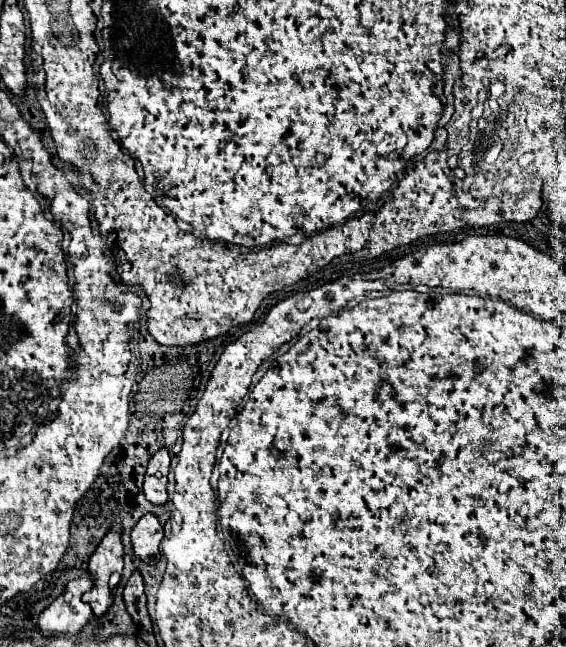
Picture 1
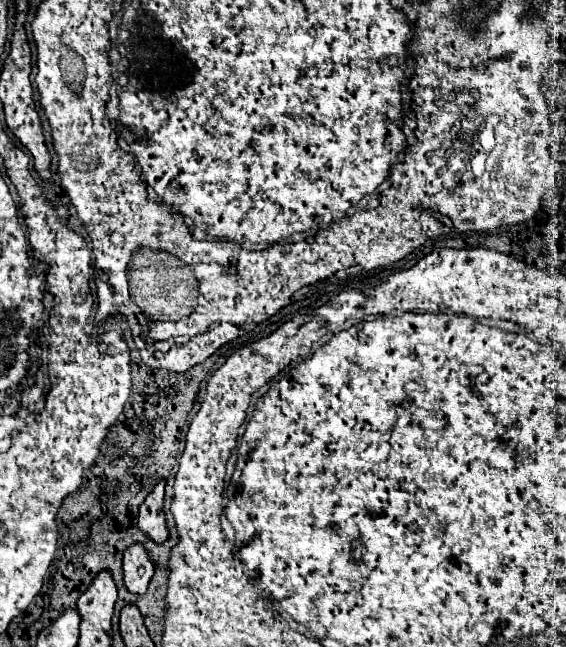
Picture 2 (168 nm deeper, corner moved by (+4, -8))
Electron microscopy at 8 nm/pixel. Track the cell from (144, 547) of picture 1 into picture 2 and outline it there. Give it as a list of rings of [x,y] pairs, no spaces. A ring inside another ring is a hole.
[[[140,544],[128,546],[124,552],[124,586],[130,594],[142,596],[148,590],[148,582],[154,574],[154,564],[148,558],[148,552]]]

